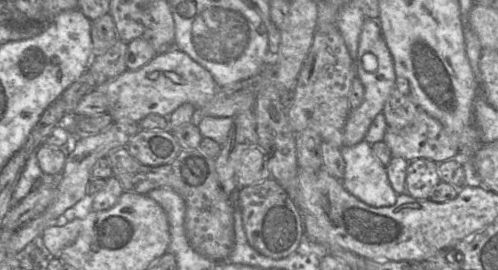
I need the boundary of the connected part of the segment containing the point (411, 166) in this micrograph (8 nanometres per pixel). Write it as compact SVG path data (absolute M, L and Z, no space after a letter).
M426 158L409 162L406 173L407 194L417 199L430 199L431 191L440 183L438 164Z

